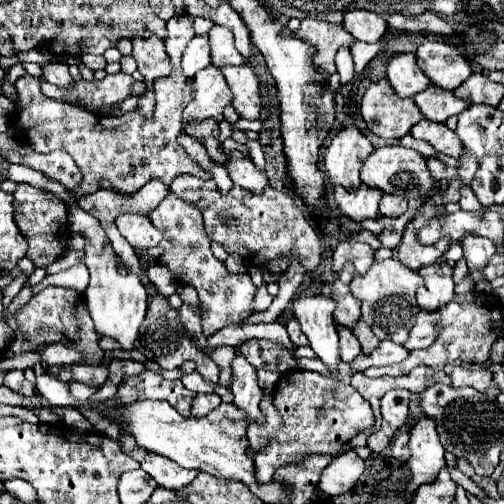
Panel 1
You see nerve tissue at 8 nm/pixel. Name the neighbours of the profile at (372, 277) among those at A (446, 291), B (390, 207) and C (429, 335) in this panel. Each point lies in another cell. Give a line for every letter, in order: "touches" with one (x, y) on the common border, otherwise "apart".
A: touches (417, 289)
B: apart
C: touches (411, 327)

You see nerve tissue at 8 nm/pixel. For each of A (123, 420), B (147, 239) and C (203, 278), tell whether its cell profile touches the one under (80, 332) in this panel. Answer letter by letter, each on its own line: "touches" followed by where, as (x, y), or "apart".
A: apart
B: apart
C: apart

